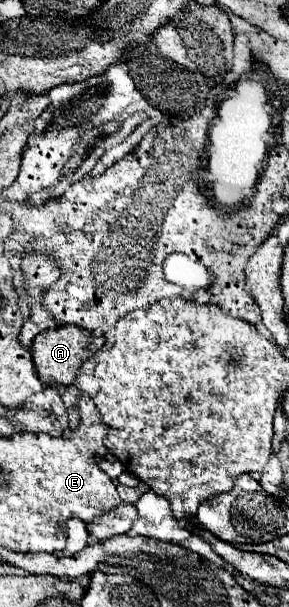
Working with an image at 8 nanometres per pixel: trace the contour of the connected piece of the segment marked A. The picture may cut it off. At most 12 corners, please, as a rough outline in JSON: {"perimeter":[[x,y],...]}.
{"perimeter":[[61,325],[31,345],[45,385],[71,385],[105,345],[103,335]]}

